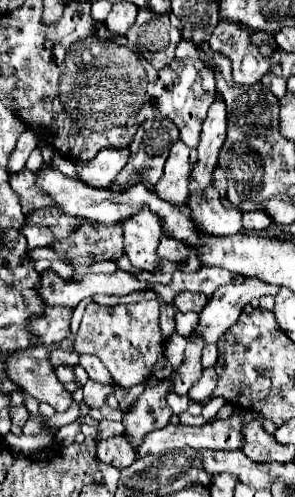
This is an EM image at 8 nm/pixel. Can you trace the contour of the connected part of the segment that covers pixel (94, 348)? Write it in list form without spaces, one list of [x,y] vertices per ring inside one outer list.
[[[140,301],[132,305],[114,305],[114,307],[90,303],[78,327],[74,351],[96,355],[104,363],[104,367],[112,373],[114,381],[120,387],[128,389],[132,385],[138,385],[142,379],[150,375],[152,365],[162,353],[164,337],[158,325],[158,309],[160,309],[158,301]]]

